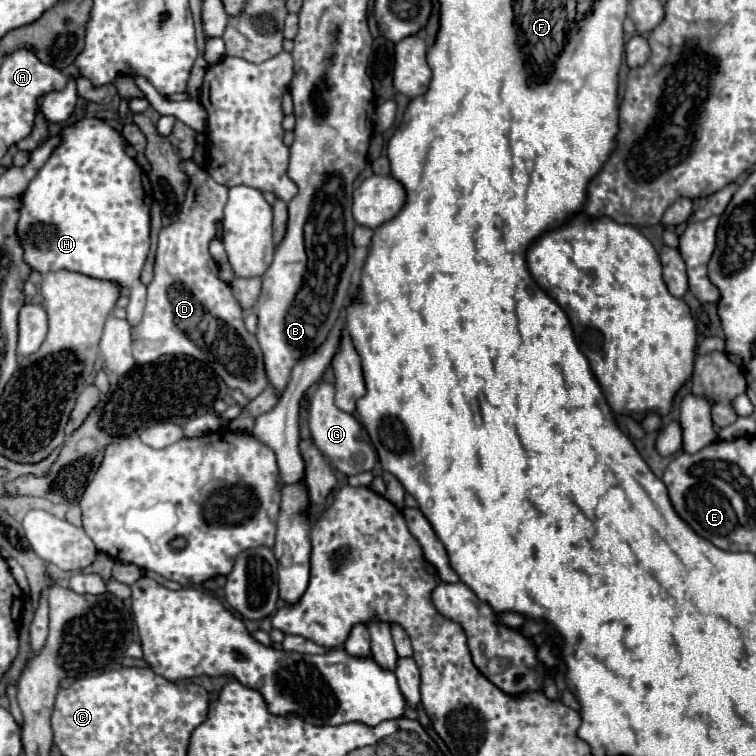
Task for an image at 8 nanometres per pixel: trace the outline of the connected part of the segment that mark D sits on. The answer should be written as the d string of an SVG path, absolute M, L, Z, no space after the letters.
M185 161L181 167L189 175L187 199L179 219L159 233L143 321L133 329L133 357L137 363L153 363L167 353L195 357L211 365L229 389L241 389L247 399L253 399L267 387L261 349L255 335L247 333L243 311L231 287L217 277L217 263L209 255L209 239L217 235L217 223L227 203L227 187L215 183L193 161Z

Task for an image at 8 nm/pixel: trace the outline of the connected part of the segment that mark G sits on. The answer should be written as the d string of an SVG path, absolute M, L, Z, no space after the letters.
M321 383L317 391L311 395L311 405L309 405L309 429L311 429L311 439L313 443L321 449L321 453L331 459L333 467L339 469L345 475L357 475L363 471L371 471L377 463L377 453L369 445L369 441L363 437L363 427L361 423L353 417L347 415L345 411L337 409L333 403L335 389L329 383Z

